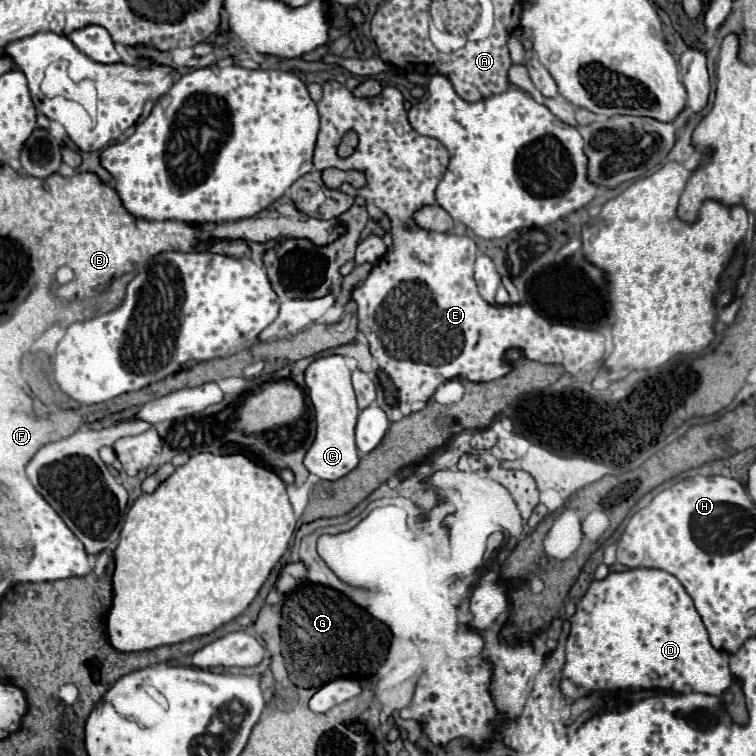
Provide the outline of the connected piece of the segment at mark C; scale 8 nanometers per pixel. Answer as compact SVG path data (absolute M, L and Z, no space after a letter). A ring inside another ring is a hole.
M329 355L315 359L305 371L305 385L315 407L317 437L305 455L305 467L309 473L323 481L337 481L353 471L359 463L355 445L355 425L359 409L355 403L355 391L351 385L351 371L341 355Z

